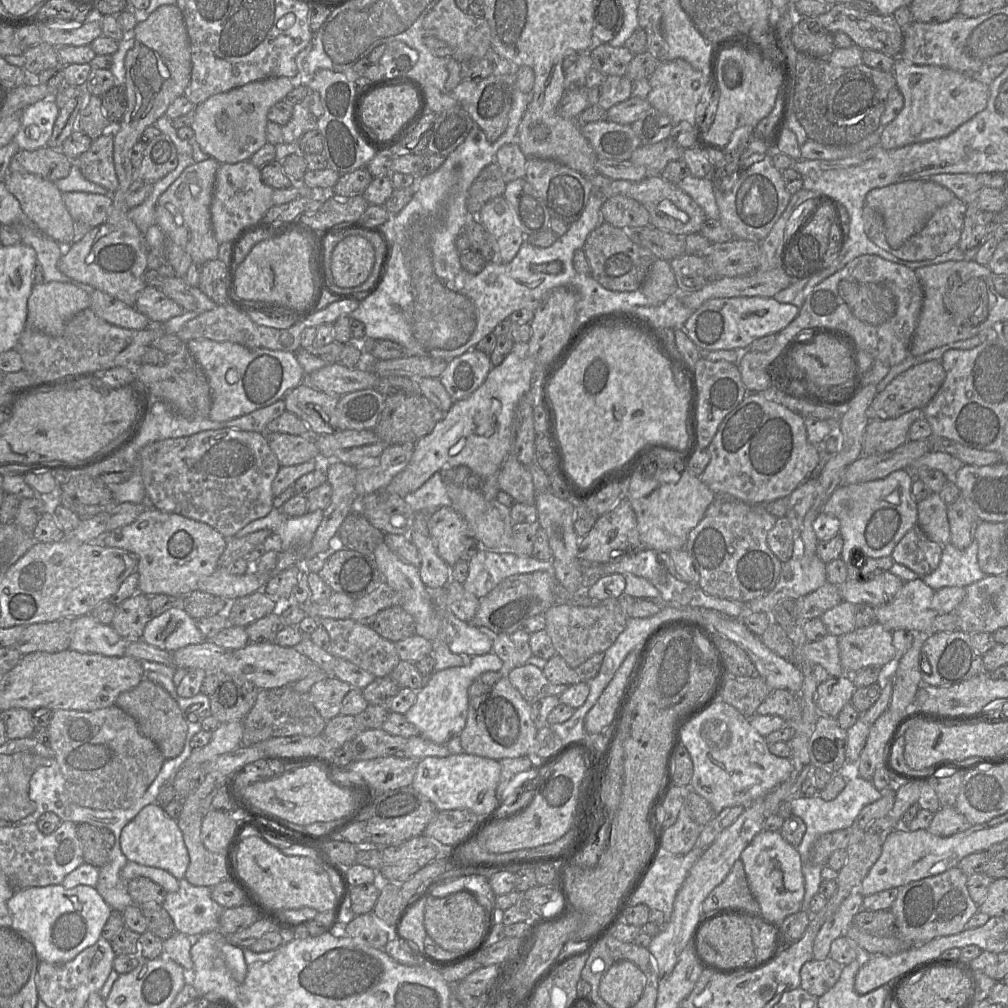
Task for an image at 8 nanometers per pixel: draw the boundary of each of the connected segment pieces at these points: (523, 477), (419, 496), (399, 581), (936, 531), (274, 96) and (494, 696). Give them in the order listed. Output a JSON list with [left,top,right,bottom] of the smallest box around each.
[[498,453,537,505],[403,471,453,513],[373,542,497,657],[917,493,950,546],[191,77,296,164],[459,675,537,760]]

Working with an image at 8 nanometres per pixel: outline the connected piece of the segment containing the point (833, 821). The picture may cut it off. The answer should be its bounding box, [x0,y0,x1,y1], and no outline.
[792,773,882,913]

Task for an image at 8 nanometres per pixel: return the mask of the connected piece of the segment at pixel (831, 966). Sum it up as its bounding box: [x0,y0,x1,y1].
[800,956,843,997]

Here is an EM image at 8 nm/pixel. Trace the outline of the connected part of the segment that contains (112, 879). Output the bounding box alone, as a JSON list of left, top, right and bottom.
[94,840,134,912]

